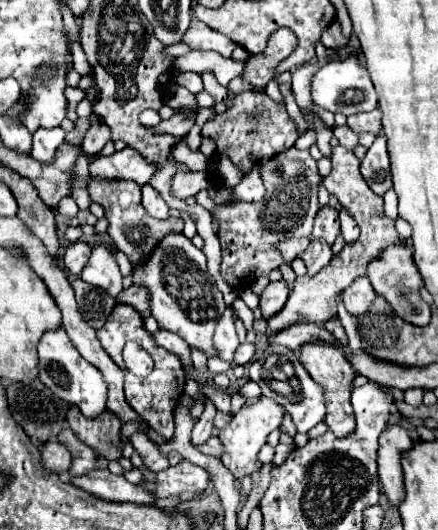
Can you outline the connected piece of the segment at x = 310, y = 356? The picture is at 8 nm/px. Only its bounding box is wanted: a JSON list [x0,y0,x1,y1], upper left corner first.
[300,344,354,436]

